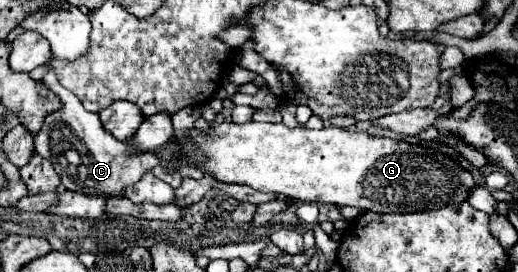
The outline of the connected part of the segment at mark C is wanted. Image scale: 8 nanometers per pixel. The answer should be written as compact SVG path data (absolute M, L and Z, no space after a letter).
M51 67L43 83L59 95L63 107L47 115L43 129L35 135L35 151L55 165L55 171L69 191L103 199L125 197L125 187L129 187L129 183L137 183L145 171L151 171L159 163L153 153L133 155L133 151L129 151L129 145L113 139L113 135L103 129L99 115L89 113L71 91L61 87Z

